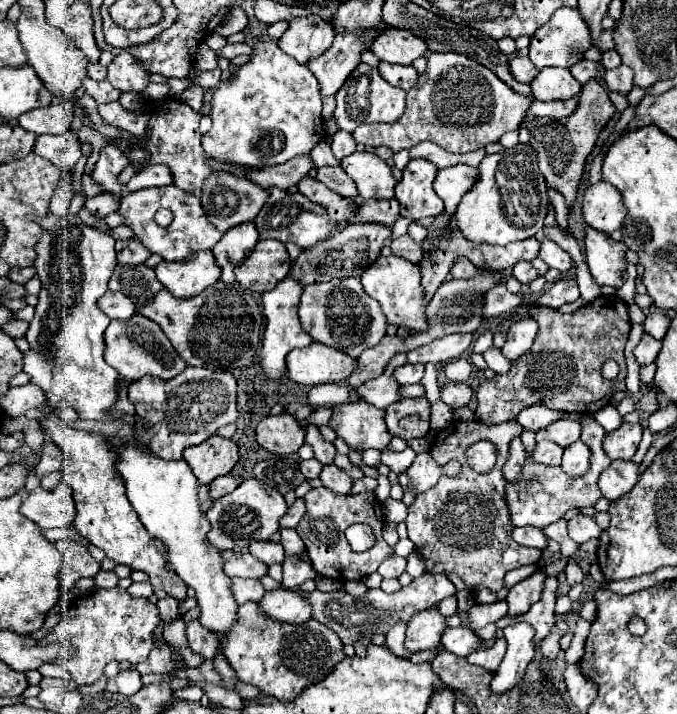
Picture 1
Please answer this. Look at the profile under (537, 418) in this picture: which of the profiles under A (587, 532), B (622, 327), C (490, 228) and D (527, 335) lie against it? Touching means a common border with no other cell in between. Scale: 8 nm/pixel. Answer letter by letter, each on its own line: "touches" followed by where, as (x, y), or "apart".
A: apart
B: touches (541, 404)
C: apart
D: apart

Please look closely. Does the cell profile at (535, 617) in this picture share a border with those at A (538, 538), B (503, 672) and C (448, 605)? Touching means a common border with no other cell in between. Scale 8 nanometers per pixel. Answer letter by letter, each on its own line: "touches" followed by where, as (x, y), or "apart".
A: apart
B: touches (527, 624)
C: apart

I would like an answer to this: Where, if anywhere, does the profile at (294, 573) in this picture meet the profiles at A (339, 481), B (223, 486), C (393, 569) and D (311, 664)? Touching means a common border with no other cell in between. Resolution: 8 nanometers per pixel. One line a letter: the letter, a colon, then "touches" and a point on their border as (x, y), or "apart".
A: apart
B: apart
C: apart
D: apart

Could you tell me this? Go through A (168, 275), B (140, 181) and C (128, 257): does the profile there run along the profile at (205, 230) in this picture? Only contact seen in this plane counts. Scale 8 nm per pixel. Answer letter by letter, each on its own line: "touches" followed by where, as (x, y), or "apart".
A: touches (187, 257)
B: touches (148, 188)
C: touches (142, 244)

